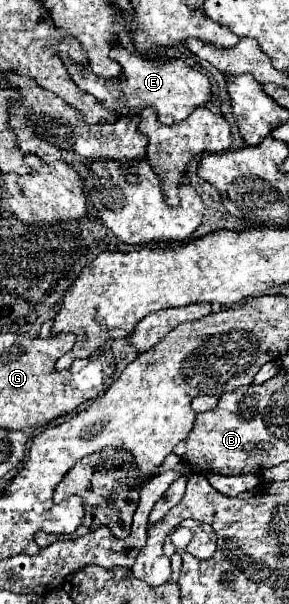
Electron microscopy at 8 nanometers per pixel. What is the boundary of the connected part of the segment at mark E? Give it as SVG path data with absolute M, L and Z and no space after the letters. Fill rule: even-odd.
M112 47L112 59L122 67L120 77L116 79L104 79L94 75L92 71L82 69L74 59L70 59L66 53L58 53L68 67L68 73L76 81L76 85L82 91L88 91L94 95L104 107L108 107L112 113L118 115L134 115L142 111L142 107L152 105L158 111L158 121L164 125L172 125L178 121L184 121L188 113L194 111L198 105L206 105L210 99L210 81L200 71L188 67L182 59L170 59L170 61L158 61L148 59L138 53L130 53L124 47Z

